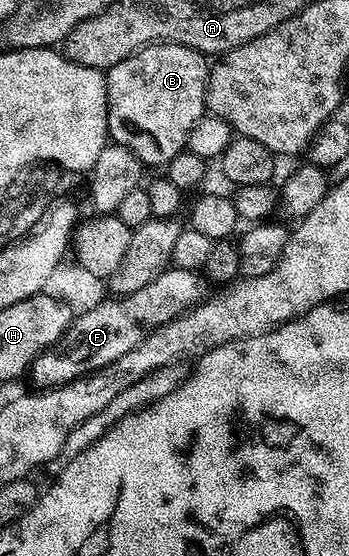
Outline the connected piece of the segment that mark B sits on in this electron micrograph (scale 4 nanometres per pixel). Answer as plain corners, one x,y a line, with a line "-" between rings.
168,43
147,45
138,53
123,59
123,63
115,63
115,67
105,73
105,104
112,144
127,147
140,159
142,166
168,165
171,159
175,159
175,155
188,146
191,127
195,127
195,123
206,116
205,92
210,68
206,54
191,47

